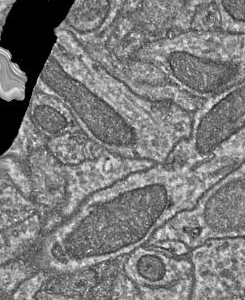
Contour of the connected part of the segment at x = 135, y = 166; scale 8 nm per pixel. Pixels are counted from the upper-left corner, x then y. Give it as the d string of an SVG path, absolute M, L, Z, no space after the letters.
M105 150L97 159L84 160L77 165L63 165L66 178L65 200L55 210L48 214L42 228L42 236L54 230L64 220L70 218L92 193L112 186L130 174L148 170L157 163L150 159L124 158Z

